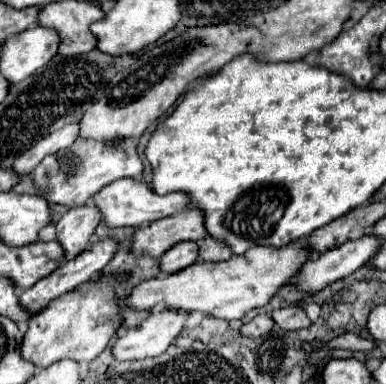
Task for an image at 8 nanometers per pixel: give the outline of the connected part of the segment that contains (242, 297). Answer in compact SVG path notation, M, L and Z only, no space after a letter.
M290 243L288 247L274 249L274 247L252 247L242 257L232 255L228 261L220 263L192 263L190 267L172 273L172 275L160 275L148 281L142 281L132 289L132 293L126 299L126 305L130 309L174 309L174 311L202 311L218 319L242 319L250 309L266 305L272 295L292 279L296 271L306 263L310 251L304 247L304 243Z

